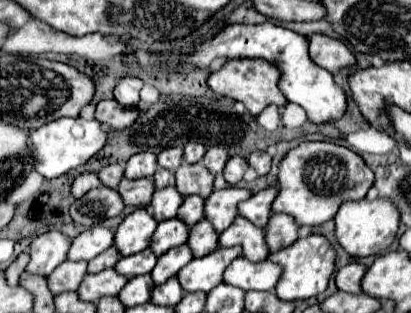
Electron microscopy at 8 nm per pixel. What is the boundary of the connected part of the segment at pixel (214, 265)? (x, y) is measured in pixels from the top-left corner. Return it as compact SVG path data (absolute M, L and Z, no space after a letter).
M240 246L232 248L216 248L212 254L194 258L188 262L178 274L178 282L186 292L210 292L214 286L222 282L222 274L226 266L240 256Z

